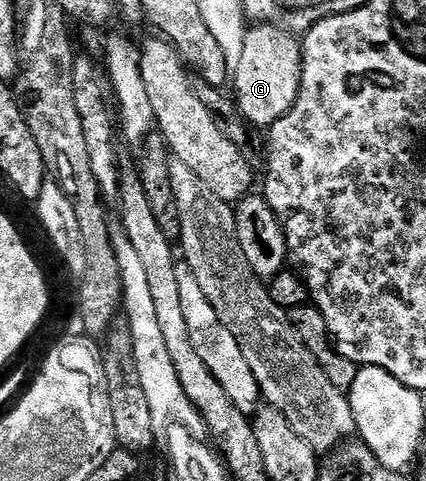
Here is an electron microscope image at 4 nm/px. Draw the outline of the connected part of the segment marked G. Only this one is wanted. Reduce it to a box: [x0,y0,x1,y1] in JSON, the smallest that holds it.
[234,21,302,129]

